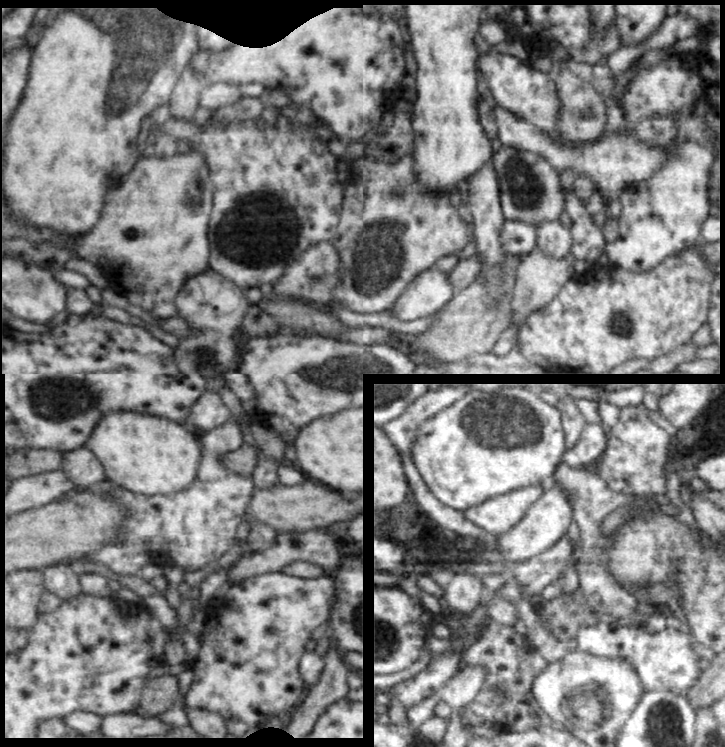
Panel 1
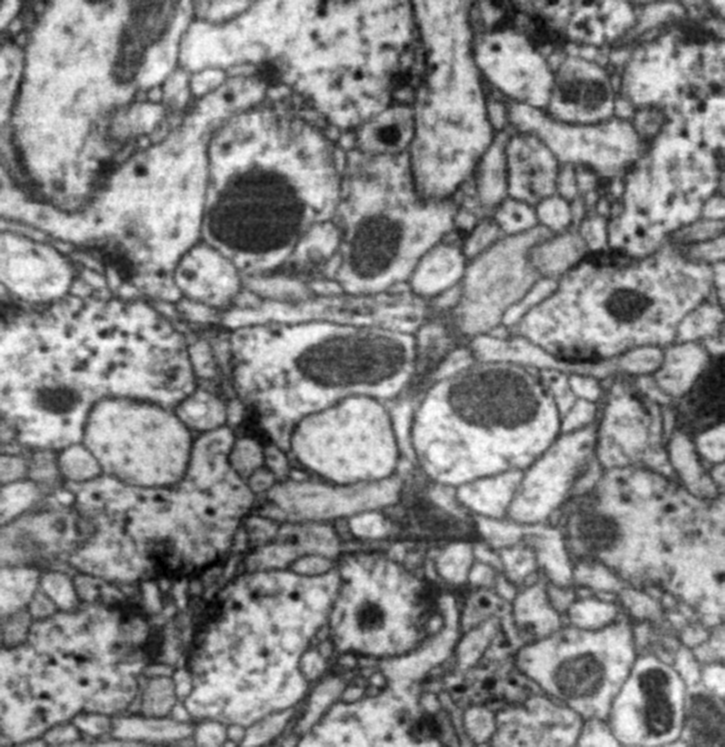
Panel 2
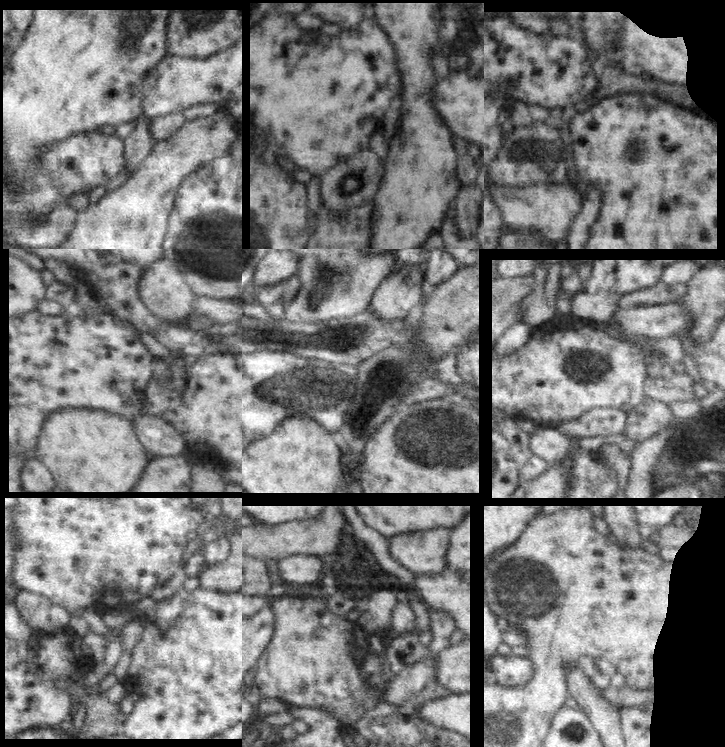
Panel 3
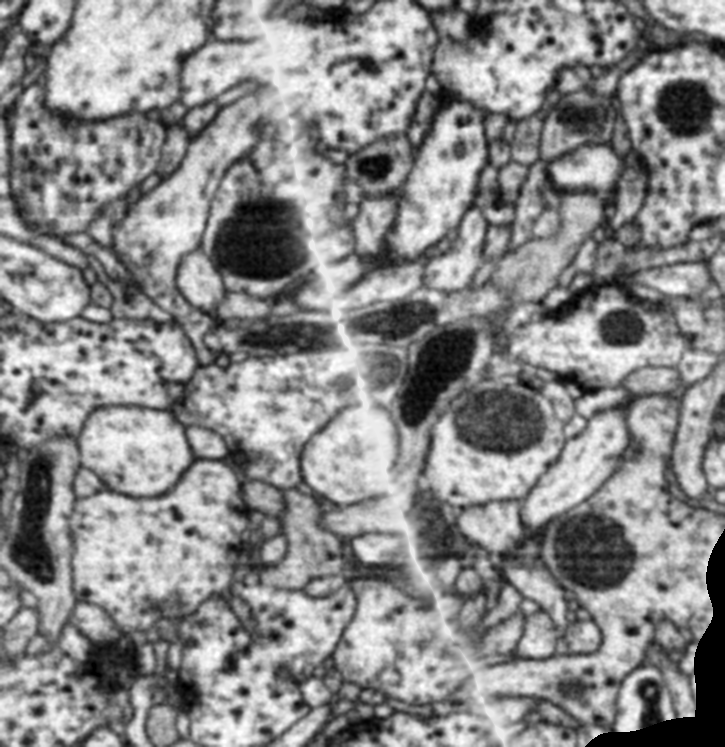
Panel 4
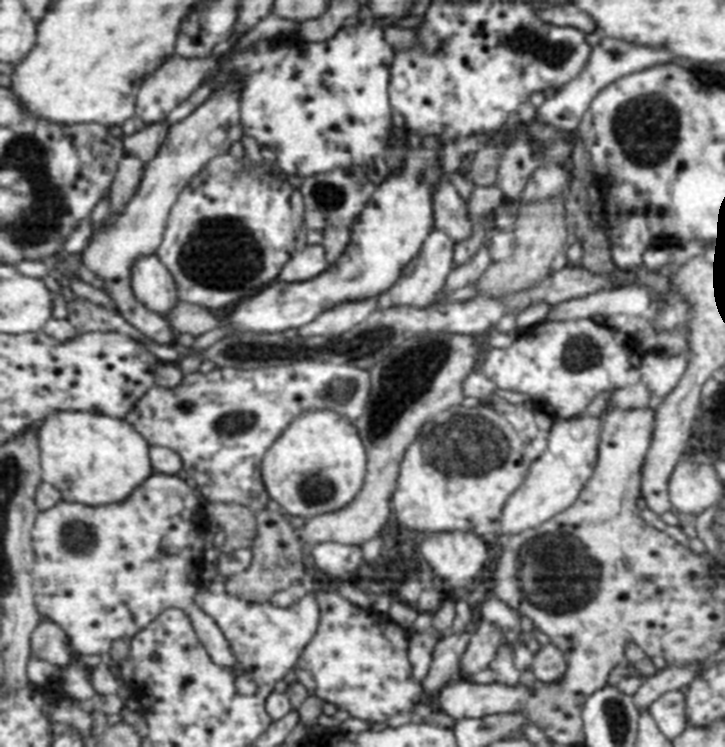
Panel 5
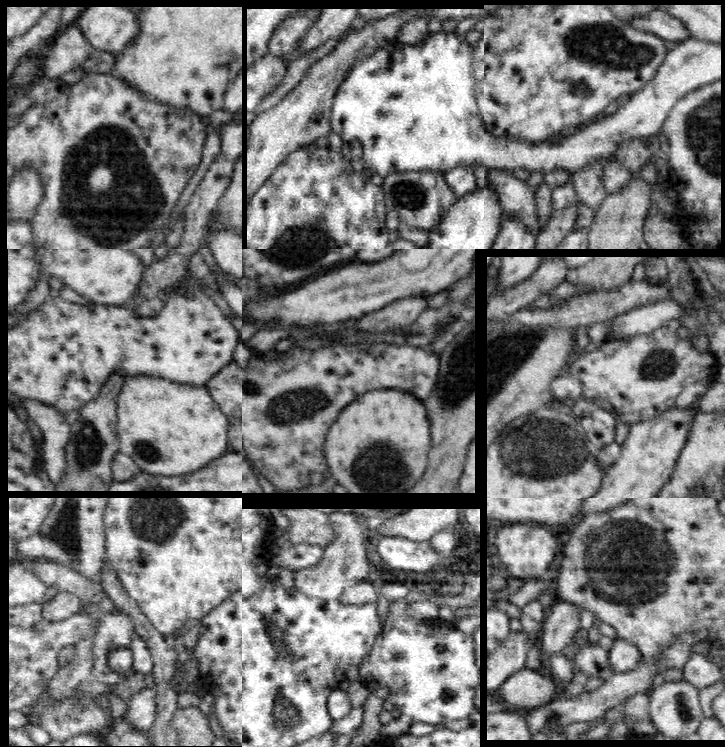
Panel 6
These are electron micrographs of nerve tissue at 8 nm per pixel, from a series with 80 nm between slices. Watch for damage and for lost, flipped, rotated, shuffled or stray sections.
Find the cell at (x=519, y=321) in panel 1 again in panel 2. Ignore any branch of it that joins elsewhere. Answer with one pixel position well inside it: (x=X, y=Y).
(x=552, y=259)

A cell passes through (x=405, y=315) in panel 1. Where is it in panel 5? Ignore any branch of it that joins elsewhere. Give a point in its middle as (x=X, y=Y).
(x=436, y=262)

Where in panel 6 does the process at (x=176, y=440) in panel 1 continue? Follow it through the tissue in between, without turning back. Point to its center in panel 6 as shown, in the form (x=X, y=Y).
(x=169, y=429)

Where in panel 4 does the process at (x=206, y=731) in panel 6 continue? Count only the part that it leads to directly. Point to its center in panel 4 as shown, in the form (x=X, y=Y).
(x=161, y=723)

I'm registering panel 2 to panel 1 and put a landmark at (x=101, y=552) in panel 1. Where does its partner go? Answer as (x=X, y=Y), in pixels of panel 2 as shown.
(x=98, y=549)

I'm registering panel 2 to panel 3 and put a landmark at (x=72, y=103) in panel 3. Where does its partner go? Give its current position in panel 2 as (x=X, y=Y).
(x=106, y=70)

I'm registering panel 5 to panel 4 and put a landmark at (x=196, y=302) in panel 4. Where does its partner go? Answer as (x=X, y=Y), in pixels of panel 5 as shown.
(x=154, y=313)

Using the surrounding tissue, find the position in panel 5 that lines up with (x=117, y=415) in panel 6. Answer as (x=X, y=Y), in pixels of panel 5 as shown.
(x=38, y=445)

